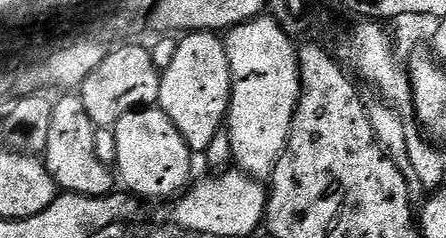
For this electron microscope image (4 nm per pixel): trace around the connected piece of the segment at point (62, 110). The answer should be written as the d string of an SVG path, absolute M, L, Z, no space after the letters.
M62 94L54 100L44 163L48 174L62 192L81 196L109 196L116 188L116 176L111 165L96 158L95 126L84 110L81 95Z

